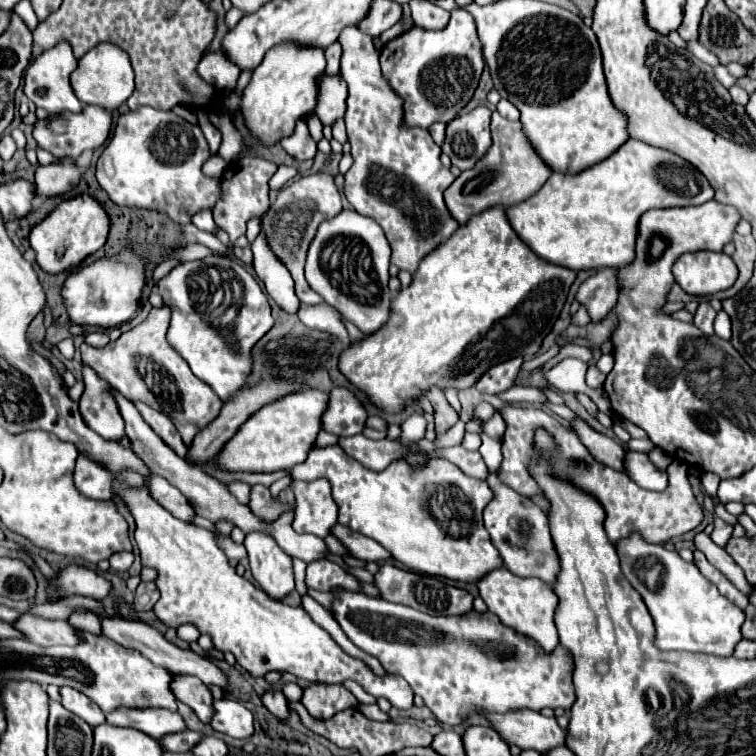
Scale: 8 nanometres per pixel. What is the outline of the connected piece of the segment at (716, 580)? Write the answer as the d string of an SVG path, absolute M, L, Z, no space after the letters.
M695 550L695 564L699 566L701 574L707 576L707 578L719 588L719 592L721 592L725 598L729 598L733 604L737 604L741 610L745 610L745 606L749 604L747 596L743 596L725 575L721 574L717 568L713 568L713 566L707 562L705 554L699 552L699 550Z

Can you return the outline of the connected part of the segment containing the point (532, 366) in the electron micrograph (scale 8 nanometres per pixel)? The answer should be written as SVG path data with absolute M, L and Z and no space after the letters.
M555 345L551 347L547 352L543 353L542 355L538 355L535 358L526 361L522 364L521 369L524 371L532 371L537 369L538 367L544 365L548 360L553 358L559 353L561 346Z

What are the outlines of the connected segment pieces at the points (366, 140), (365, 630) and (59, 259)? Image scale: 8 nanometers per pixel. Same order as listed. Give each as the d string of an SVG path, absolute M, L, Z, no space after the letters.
M345 26L339 34L339 44L343 46L341 76L349 86L345 124L351 142L351 154L355 160L351 170L345 174L345 196L359 214L373 218L383 228L391 244L391 264L413 274L419 262L457 230L457 222L447 214L443 202L443 190L455 180L455 176L441 164L441 148L433 142L427 130L401 126L401 100L393 90L389 90L387 82L381 76L379 52L373 46L373 38L363 34L357 26Z
M333 588L331 612L349 640L375 656L383 668L391 674L403 676L413 692L425 700L435 718L443 724L457 726L469 712L487 710L487 712L507 712L517 708L541 710L541 708L565 708L569 710L575 702L573 682L571 682L571 658L561 646L551 654L543 654L539 644L515 634L511 628L503 626L499 618L491 612L479 614L475 610L463 616L429 616L409 606L393 604L381 598L371 598L367 594L351 592L345 588Z
M83 194L61 202L41 224L37 224L31 230L29 242L31 248L35 250L35 260L41 266L41 270L49 274L59 274L79 266L87 256L97 252L105 244L107 232L109 232L109 218L105 210L91 196Z

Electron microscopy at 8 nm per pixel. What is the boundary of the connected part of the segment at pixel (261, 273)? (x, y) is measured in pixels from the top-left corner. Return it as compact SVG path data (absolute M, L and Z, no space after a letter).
M263 232L251 244L251 250L253 250L253 268L255 268L257 276L263 280L267 294L283 310L297 312L299 298L295 296L295 290L293 290L293 278L291 278L287 266L283 266L283 262L271 250Z

